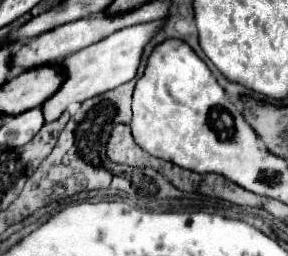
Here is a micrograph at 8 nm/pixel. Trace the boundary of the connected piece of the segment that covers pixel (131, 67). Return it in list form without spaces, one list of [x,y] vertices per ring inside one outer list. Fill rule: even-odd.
[[[147,22],[147,24],[133,24],[129,28],[121,28],[113,32],[113,36],[107,36],[105,40],[91,44],[89,48],[83,48],[81,52],[75,52],[73,56],[67,56],[65,60],[61,60],[59,68],[65,72],[65,80],[61,88],[53,96],[49,96],[49,100],[45,100],[45,104],[41,106],[41,110],[45,112],[45,122],[57,120],[73,102],[85,102],[93,96],[105,94],[129,82],[137,74],[145,44],[153,38],[159,26],[161,26],[159,22]]]

